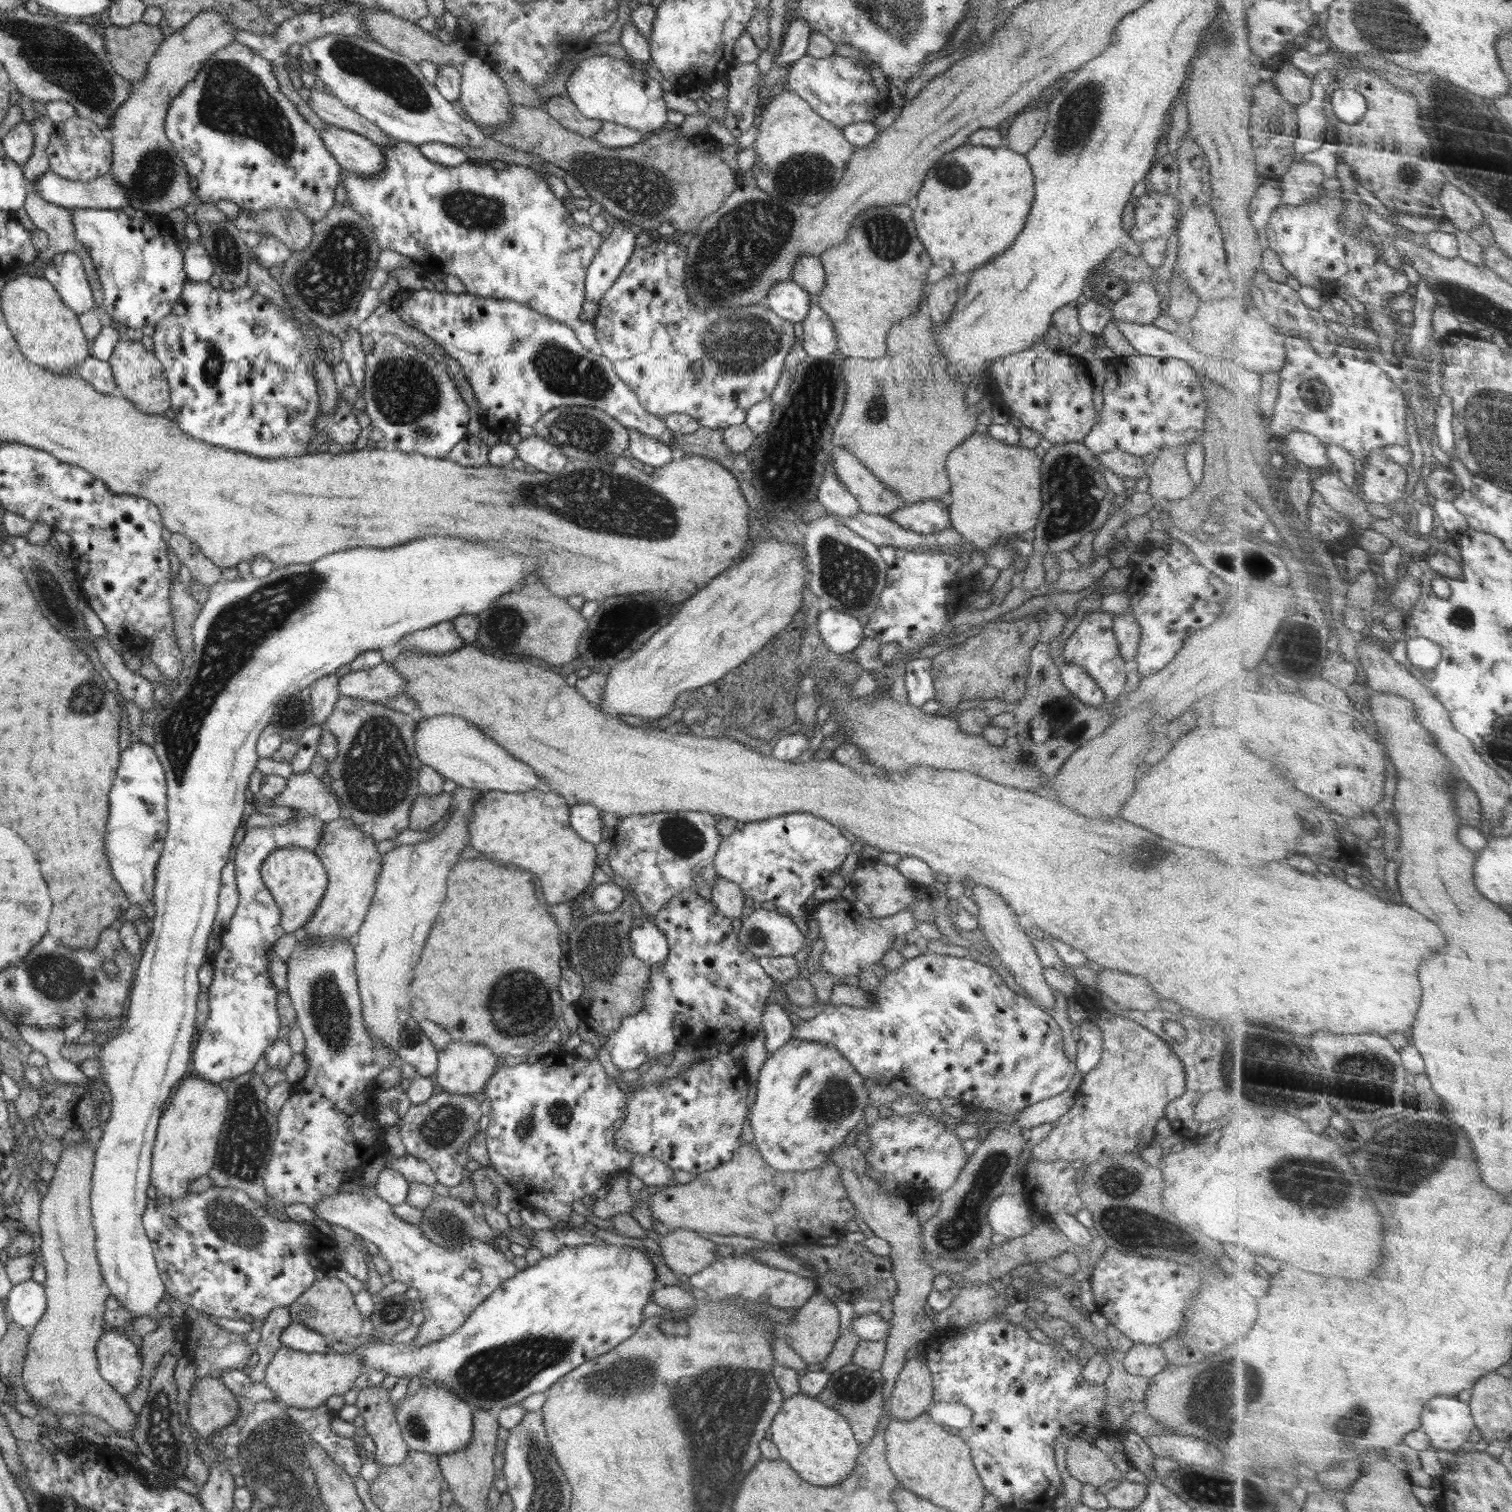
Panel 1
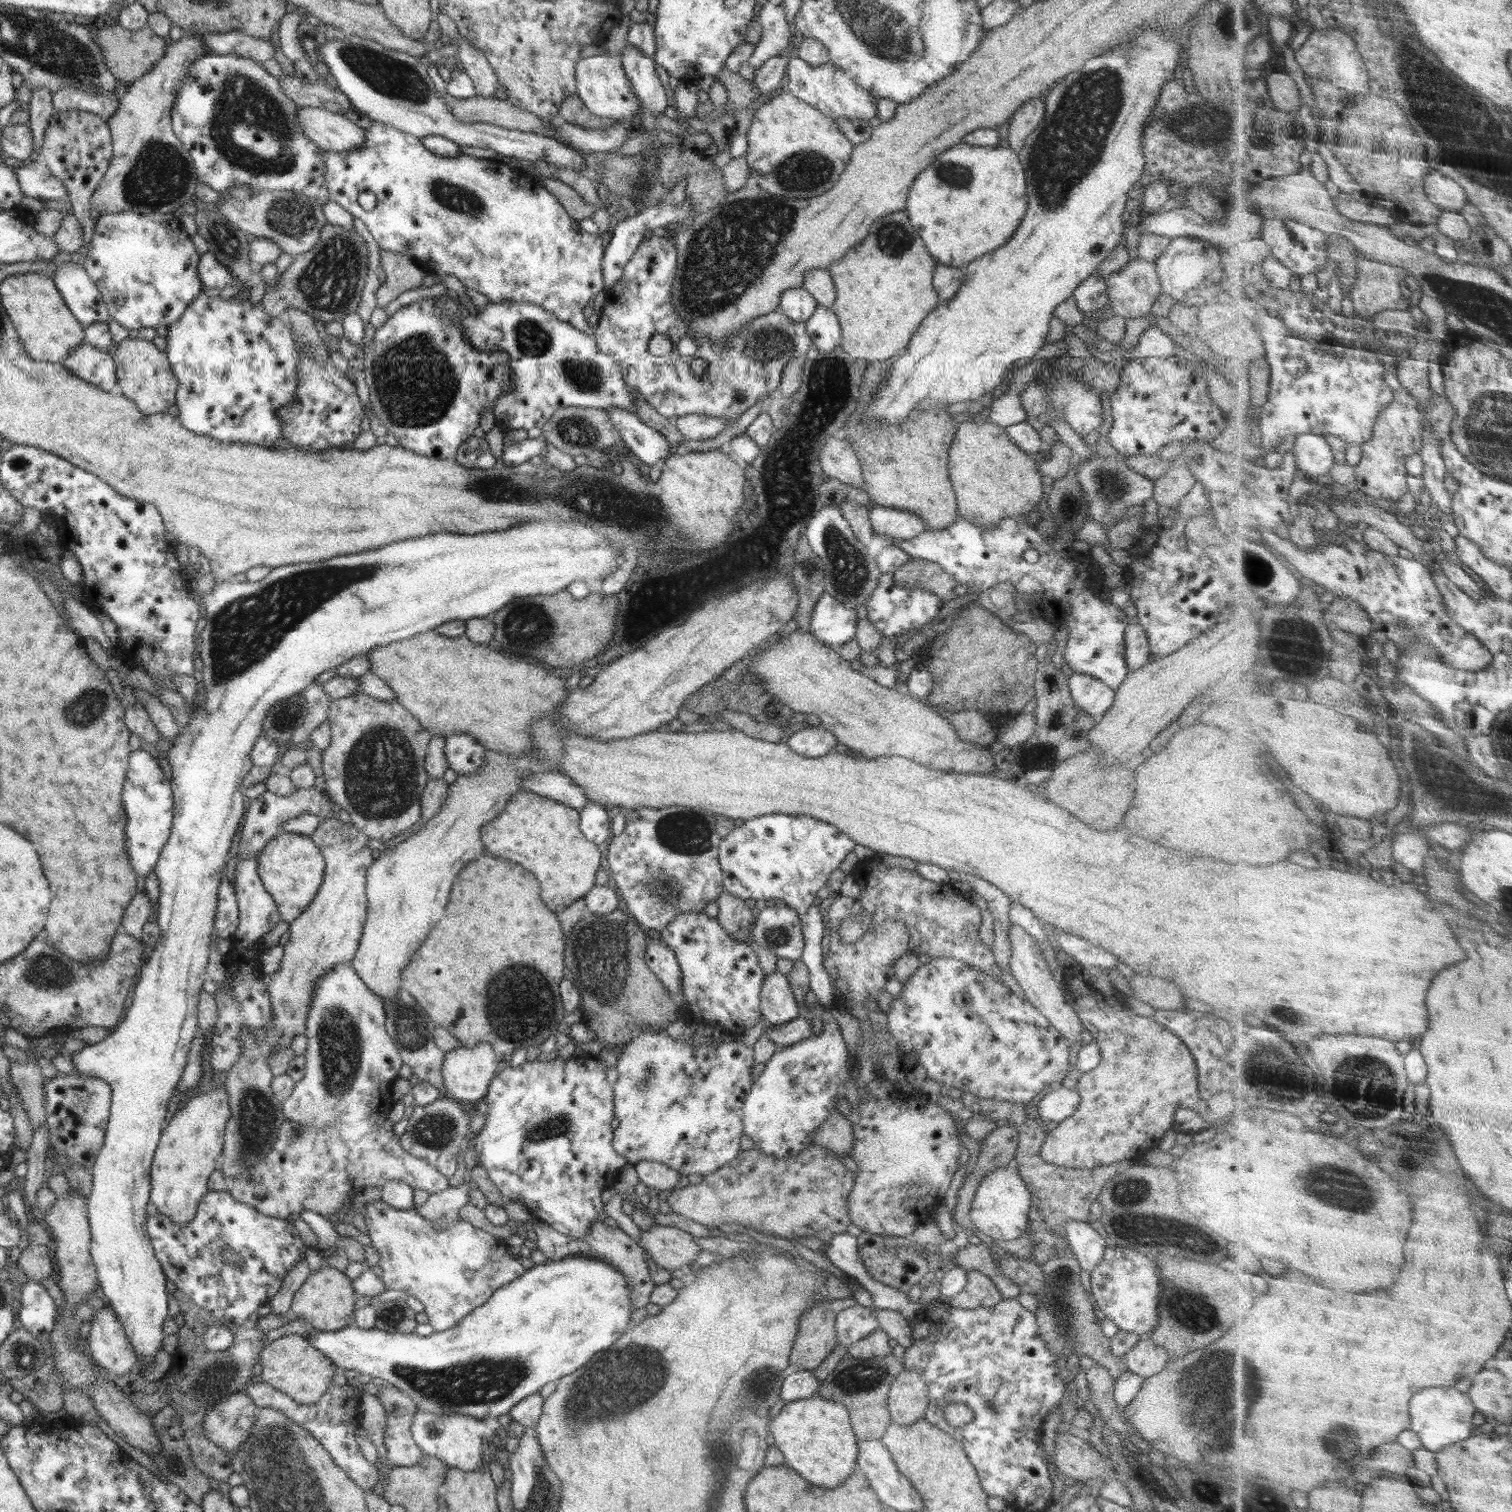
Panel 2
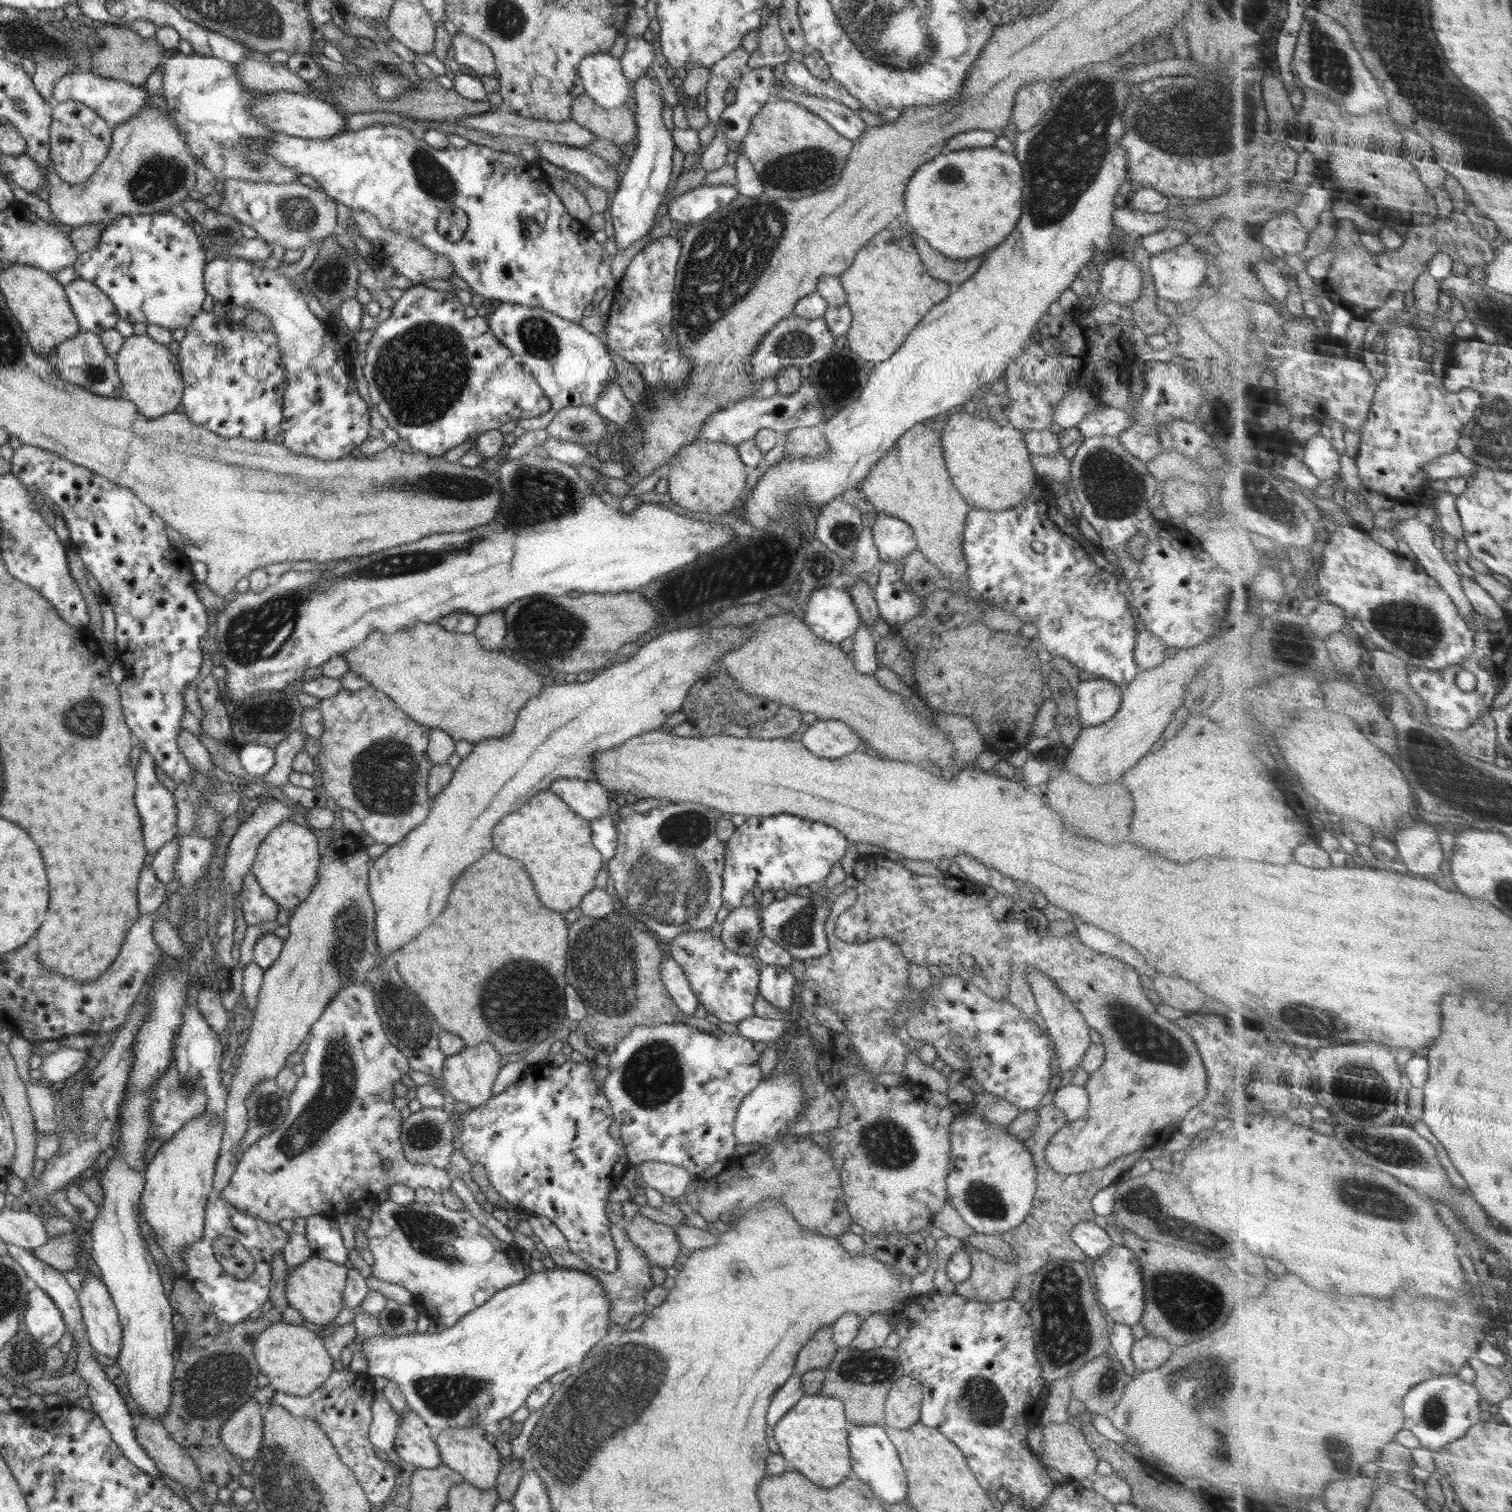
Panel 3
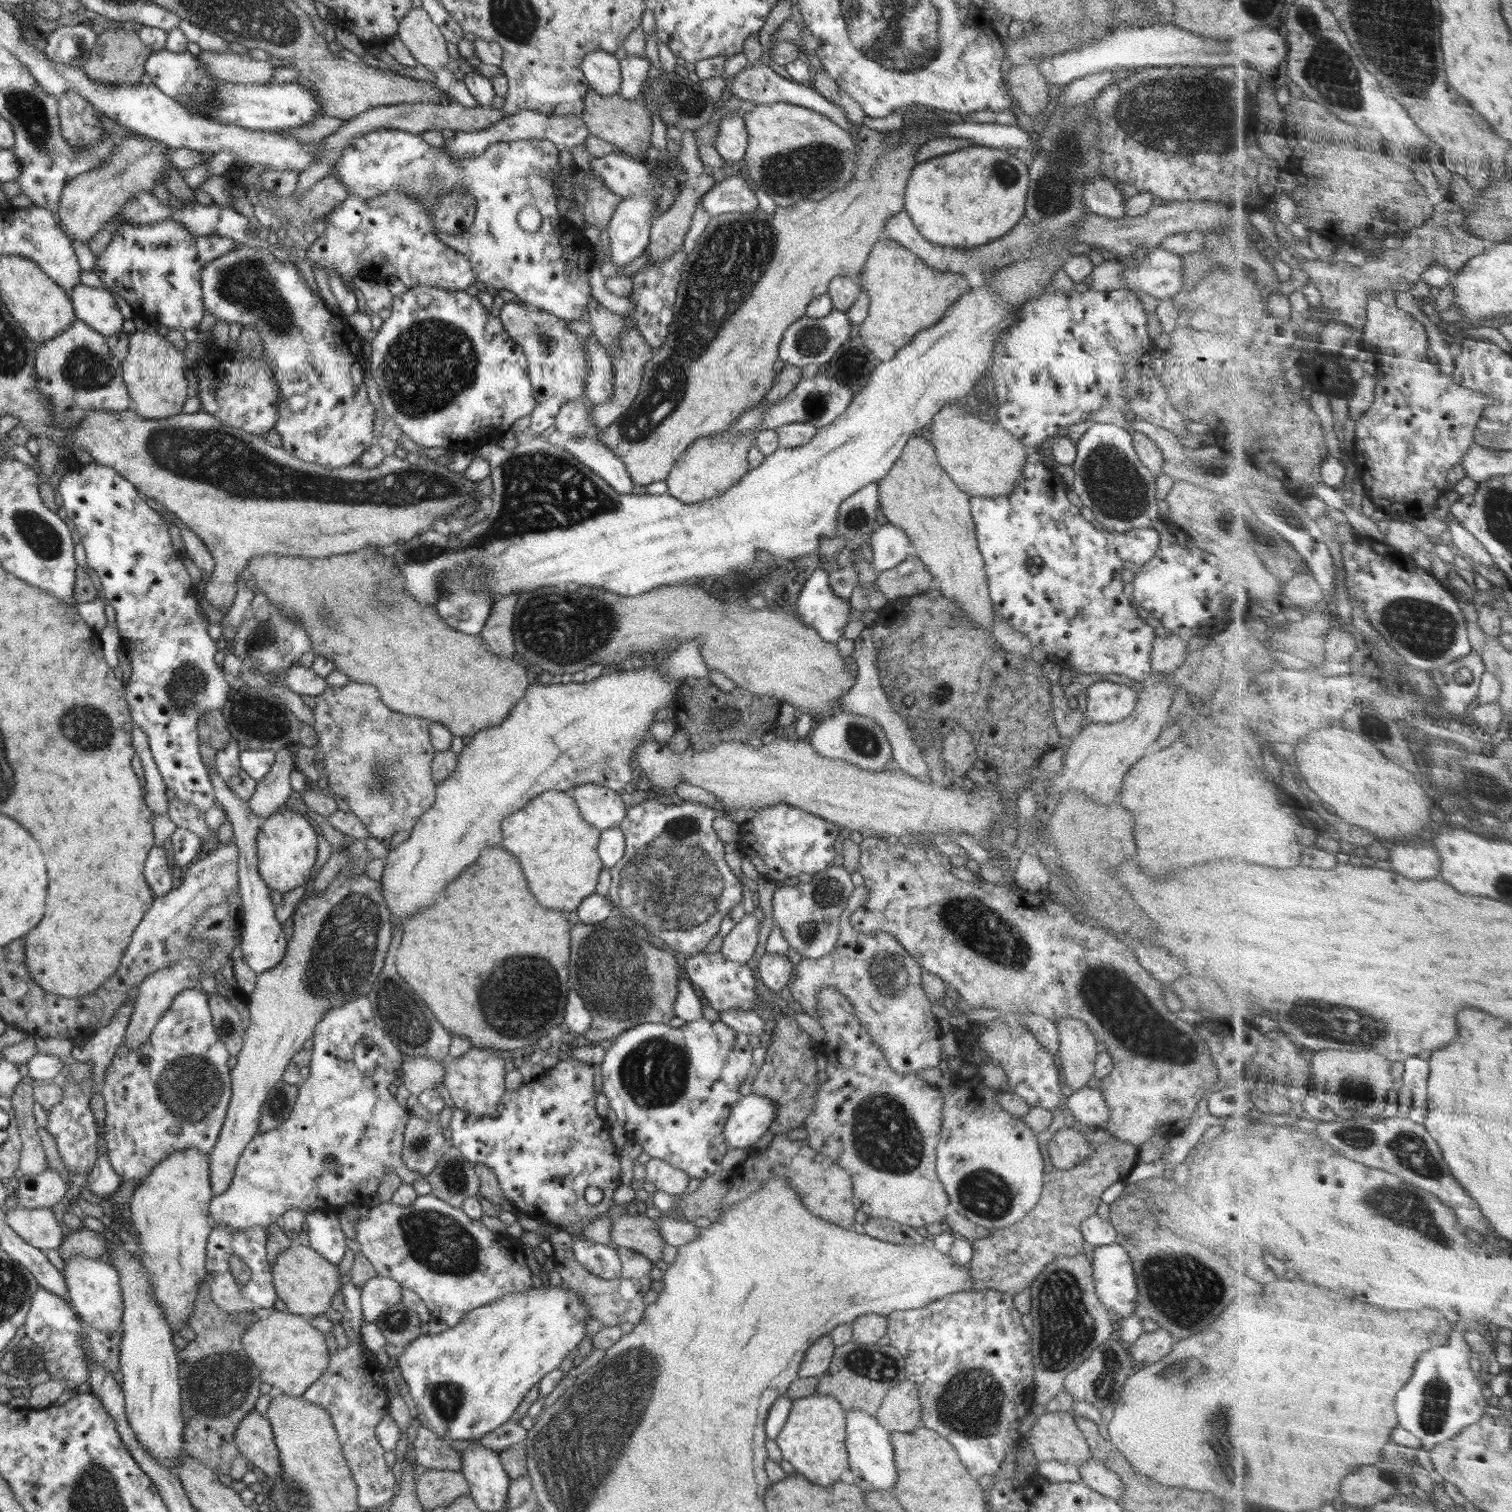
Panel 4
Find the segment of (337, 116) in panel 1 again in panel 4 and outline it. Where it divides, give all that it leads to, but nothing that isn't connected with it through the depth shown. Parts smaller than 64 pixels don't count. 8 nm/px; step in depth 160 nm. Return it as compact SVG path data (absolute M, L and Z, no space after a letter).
M206 52L196 56L209 75L219 81L267 85L273 80L275 66L270 61L256 60L248 53Z

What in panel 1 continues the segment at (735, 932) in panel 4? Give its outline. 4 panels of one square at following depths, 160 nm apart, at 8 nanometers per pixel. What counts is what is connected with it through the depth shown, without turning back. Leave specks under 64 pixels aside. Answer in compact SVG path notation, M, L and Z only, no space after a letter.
M718 877L712 886L711 893L711 903L721 915L731 921L742 918L746 896L737 884L724 877Z

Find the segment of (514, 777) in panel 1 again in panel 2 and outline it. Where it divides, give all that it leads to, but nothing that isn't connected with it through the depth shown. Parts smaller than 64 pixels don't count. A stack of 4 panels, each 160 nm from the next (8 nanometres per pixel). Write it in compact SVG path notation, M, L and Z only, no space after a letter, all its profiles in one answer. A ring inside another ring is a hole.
M466 733L446 735L444 754L457 775L476 775L485 759L485 746ZM559 771L538 772L520 782L522 791L530 791L540 796L557 800L580 812L588 804L583 788L576 785L570 777Z

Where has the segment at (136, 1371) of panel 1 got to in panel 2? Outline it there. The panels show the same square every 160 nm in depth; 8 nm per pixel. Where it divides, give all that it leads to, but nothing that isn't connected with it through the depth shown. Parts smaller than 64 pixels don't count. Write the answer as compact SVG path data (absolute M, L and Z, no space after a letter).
M105 1305L97 1310L91 1321L92 1329L86 1338L91 1358L116 1376L129 1374L139 1358L115 1313Z

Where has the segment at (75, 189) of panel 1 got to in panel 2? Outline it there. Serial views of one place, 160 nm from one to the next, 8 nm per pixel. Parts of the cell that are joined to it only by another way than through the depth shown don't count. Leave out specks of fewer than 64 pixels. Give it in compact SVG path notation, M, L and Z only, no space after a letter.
M42 159L24 161L22 167L13 171L23 195L40 201L67 199L64 184L51 174Z

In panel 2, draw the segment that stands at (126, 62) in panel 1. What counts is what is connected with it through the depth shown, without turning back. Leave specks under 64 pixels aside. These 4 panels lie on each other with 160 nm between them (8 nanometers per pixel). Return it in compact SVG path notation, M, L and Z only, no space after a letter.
M120 24L104 26L96 32L94 40L101 48L106 66L124 86L152 70L153 64L164 56L167 47L164 39L149 26L135 31L128 30Z

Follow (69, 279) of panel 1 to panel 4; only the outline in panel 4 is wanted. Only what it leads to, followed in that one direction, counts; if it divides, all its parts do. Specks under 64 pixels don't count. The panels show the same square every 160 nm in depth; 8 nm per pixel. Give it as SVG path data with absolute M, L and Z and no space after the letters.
M76 285L72 289L71 304L75 318L84 321L92 330L109 337L123 330L125 318L112 294L104 289Z

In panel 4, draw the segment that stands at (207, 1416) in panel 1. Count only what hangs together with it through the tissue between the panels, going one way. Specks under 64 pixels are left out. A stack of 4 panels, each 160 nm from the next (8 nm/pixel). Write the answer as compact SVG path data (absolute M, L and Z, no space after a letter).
M255 1410L248 1413L235 1430L235 1443L251 1466L257 1466L272 1478L281 1478L278 1447L265 1416Z

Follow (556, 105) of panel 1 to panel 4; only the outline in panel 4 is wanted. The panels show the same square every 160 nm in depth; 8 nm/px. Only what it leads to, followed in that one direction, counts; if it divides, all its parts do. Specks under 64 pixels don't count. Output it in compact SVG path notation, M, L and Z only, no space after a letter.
M590 89L583 98L583 111L580 115L589 130L589 134L613 144L618 153L644 160L654 154L654 149L650 143L652 121L649 109L637 100L626 100L619 94L602 96Z

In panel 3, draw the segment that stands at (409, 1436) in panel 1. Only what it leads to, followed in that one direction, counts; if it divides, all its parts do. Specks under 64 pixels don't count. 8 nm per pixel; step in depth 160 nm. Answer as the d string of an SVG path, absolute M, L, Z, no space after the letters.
M483 1427L474 1428L447 1428L442 1431L436 1430L435 1438L442 1462L459 1472L466 1481L473 1484L481 1491L495 1490L496 1479L501 1471L501 1458L493 1440L487 1437Z

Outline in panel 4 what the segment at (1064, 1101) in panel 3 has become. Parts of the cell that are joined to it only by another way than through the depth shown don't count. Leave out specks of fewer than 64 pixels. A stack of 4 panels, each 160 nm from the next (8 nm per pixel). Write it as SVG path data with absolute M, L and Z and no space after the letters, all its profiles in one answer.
M1088 1086L1080 1090L1068 1091L1064 1106L1084 1124L1084 1128L1088 1125L1102 1126L1110 1118L1107 1102L1102 1093Z

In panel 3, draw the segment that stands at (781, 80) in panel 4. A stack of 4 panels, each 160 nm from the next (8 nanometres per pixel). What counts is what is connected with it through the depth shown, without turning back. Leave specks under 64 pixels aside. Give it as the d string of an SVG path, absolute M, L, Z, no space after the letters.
M776 84L774 87L775 98L795 102L811 110L823 118L833 129L836 129L836 132L839 132L844 138L854 141L865 132L867 125L860 119L860 115L837 100L830 100L823 96L808 96L796 90L790 91L782 86L778 87Z

